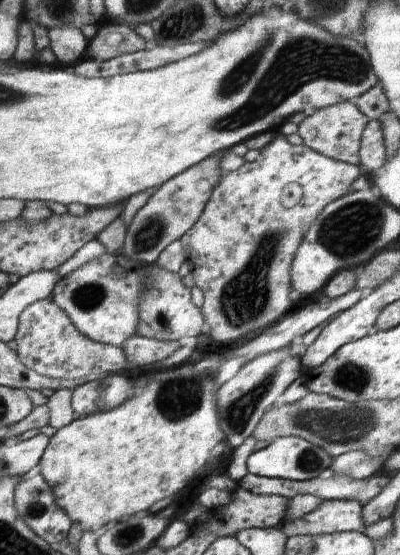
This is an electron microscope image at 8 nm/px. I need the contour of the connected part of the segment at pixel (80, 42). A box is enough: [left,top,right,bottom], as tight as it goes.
[49,27,87,68]

